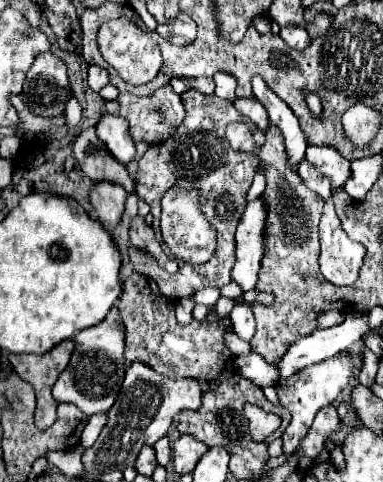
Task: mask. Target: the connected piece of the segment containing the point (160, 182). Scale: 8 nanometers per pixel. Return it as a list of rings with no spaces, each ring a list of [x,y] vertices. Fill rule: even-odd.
[[[187,90],[181,94],[181,102],[185,106],[185,120],[175,128],[175,132],[167,140],[149,146],[149,150],[139,158],[135,190],[137,196],[151,206],[151,214],[155,218],[153,228],[159,228],[161,198],[169,188],[177,186],[181,190],[183,188],[199,190],[199,204],[201,208],[205,208],[201,212],[217,230],[217,248],[213,254],[215,258],[211,258],[203,266],[185,262],[185,265],[179,268],[179,272],[174,274],[175,276],[169,274],[169,278],[155,278],[163,296],[171,300],[191,296],[207,286],[223,288],[225,284],[229,284],[229,272],[233,266],[233,236],[239,218],[243,216],[243,206],[247,204],[245,196],[253,182],[259,160],[257,154],[233,152],[229,148],[225,140],[225,124],[229,124],[231,120],[241,120],[251,128],[257,148],[261,148],[261,144],[265,142],[265,132],[259,130],[255,124],[249,124],[249,120],[245,120],[245,116],[241,116],[235,110],[235,106],[227,100],[221,100],[217,96],[205,96],[197,90]]]

